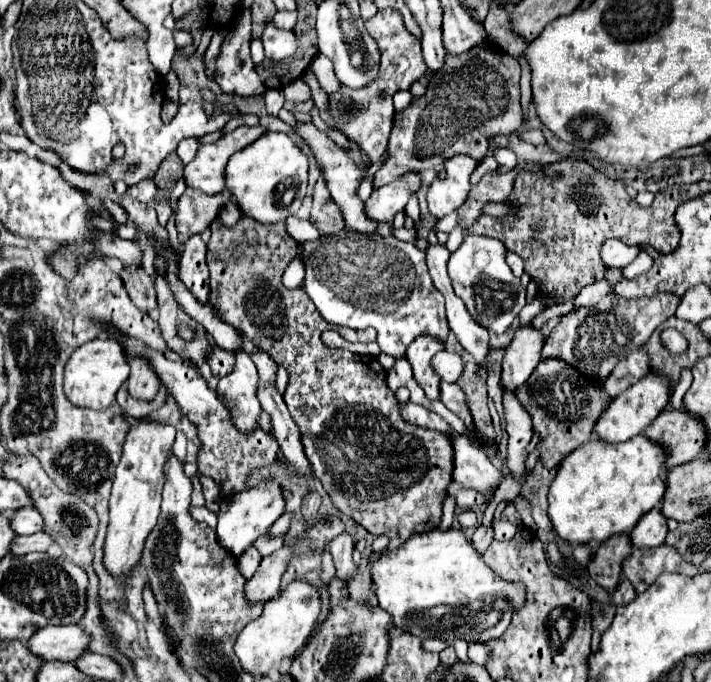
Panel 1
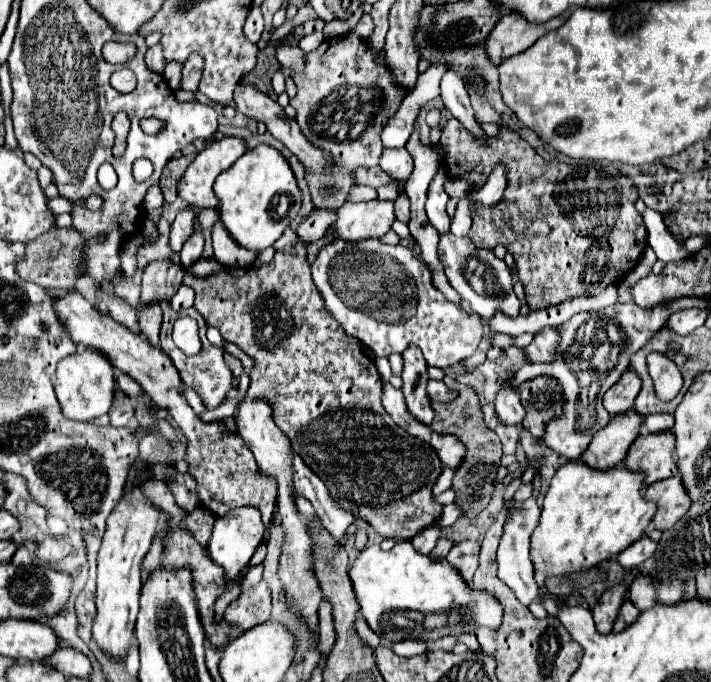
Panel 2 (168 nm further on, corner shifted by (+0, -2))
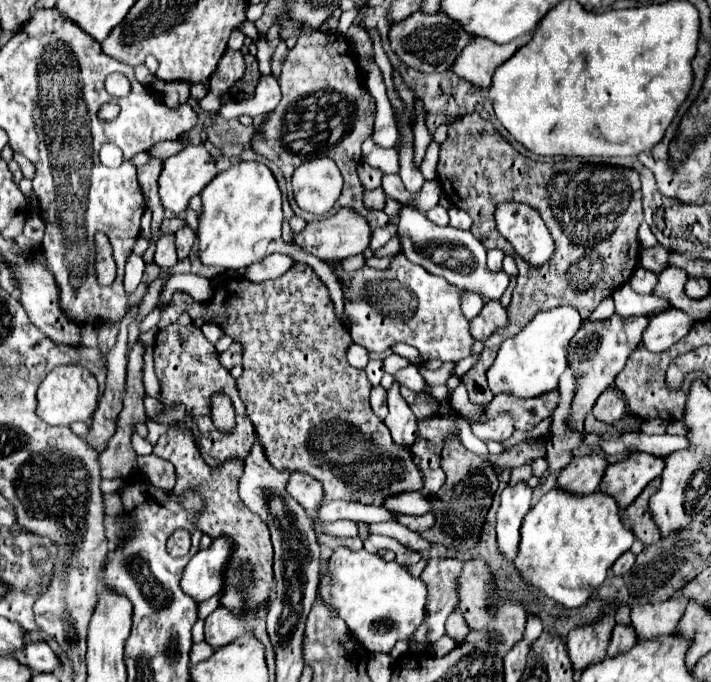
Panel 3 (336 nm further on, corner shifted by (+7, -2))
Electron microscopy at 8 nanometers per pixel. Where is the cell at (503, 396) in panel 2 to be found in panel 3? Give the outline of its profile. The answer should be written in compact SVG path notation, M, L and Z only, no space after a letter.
M498 416L496 420L486 420L486 422L476 422L472 426L472 432L482 440L482 442L504 442L512 436L512 418L510 416Z

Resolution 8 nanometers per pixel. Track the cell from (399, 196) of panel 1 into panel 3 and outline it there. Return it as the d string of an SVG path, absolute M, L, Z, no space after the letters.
M342 208L332 218L318 220L318 222L308 222L304 230L294 232L292 244L296 244L302 250L314 254L322 262L332 264L334 260L342 260L342 258L348 258L348 256L354 256L354 254L362 254L368 248L370 234L372 232L370 232L368 224L364 224L364 220L360 220L360 216L356 216L356 212L348 212L348 208Z

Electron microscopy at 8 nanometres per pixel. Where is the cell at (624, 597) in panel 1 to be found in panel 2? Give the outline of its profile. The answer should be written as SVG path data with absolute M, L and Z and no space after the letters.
M625 598L623 604L621 604L621 610L619 610L619 616L617 616L617 620L615 620L613 630L615 630L615 632L621 632L627 624L635 622L637 616L639 616L639 610L635 608L635 604L631 604L629 598Z

